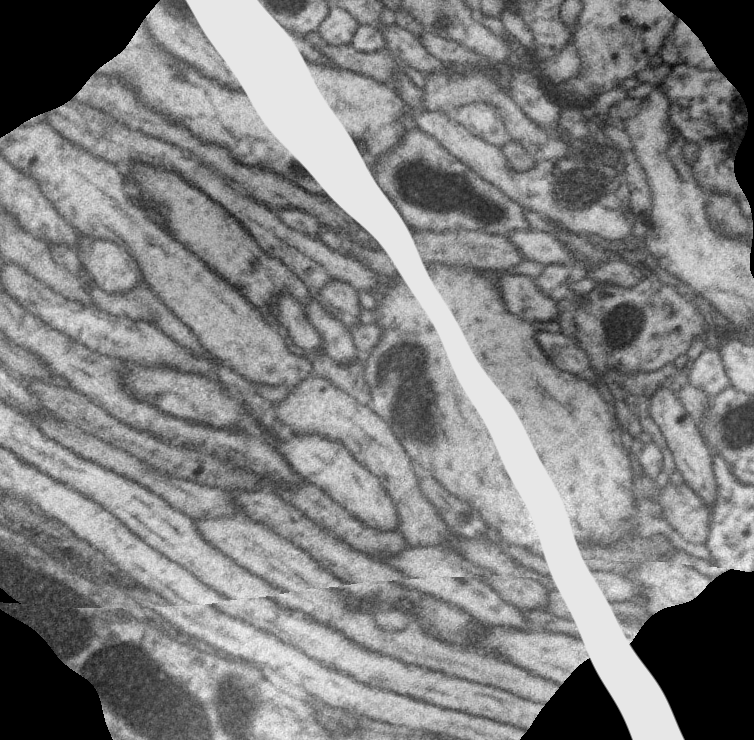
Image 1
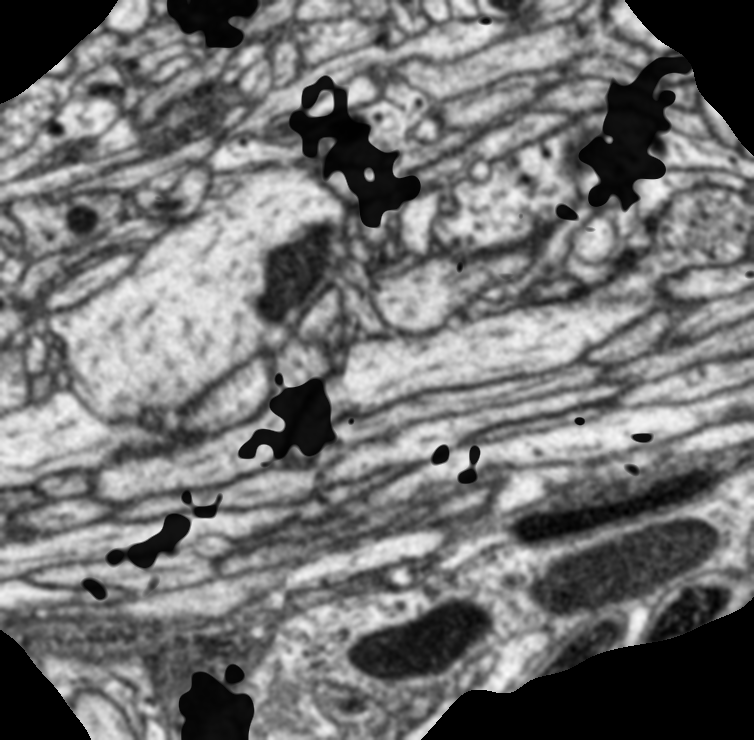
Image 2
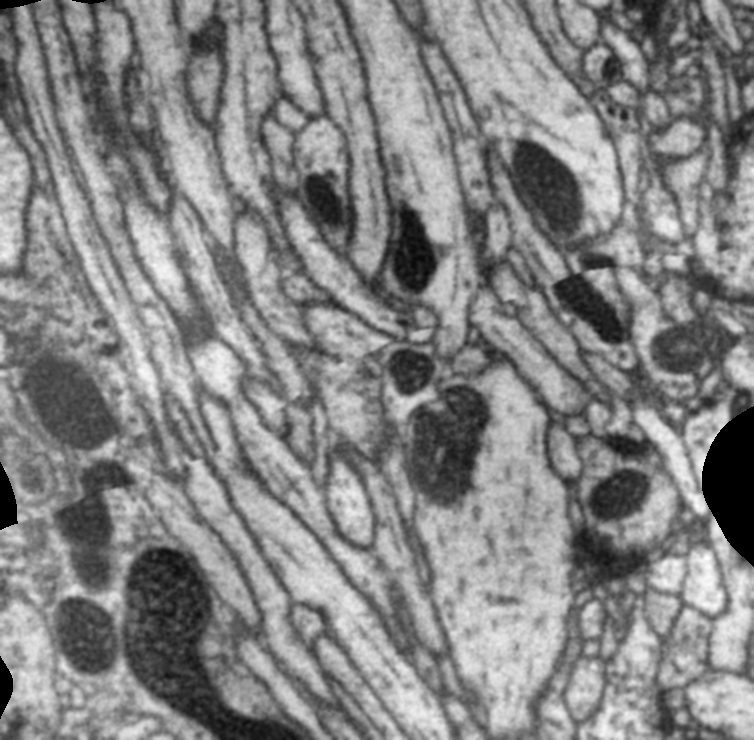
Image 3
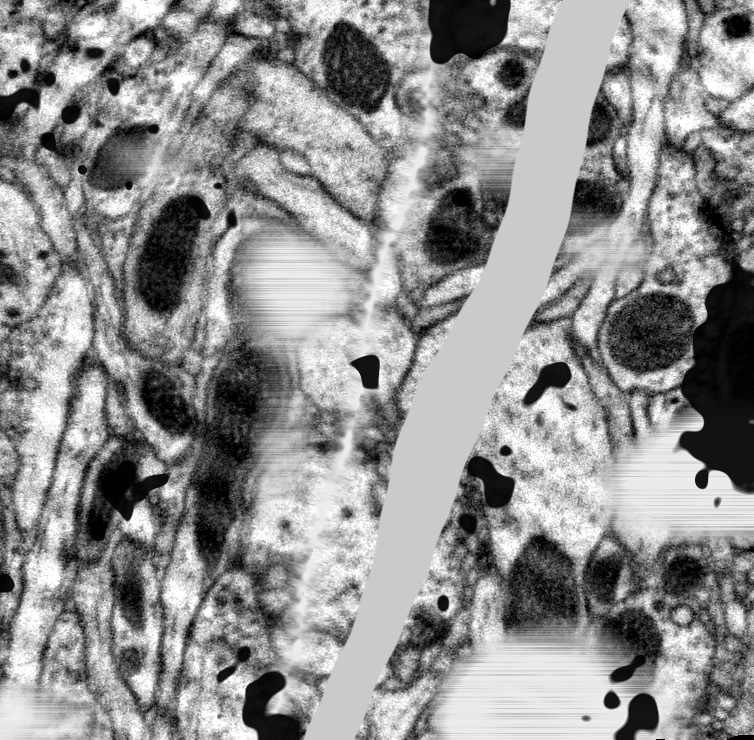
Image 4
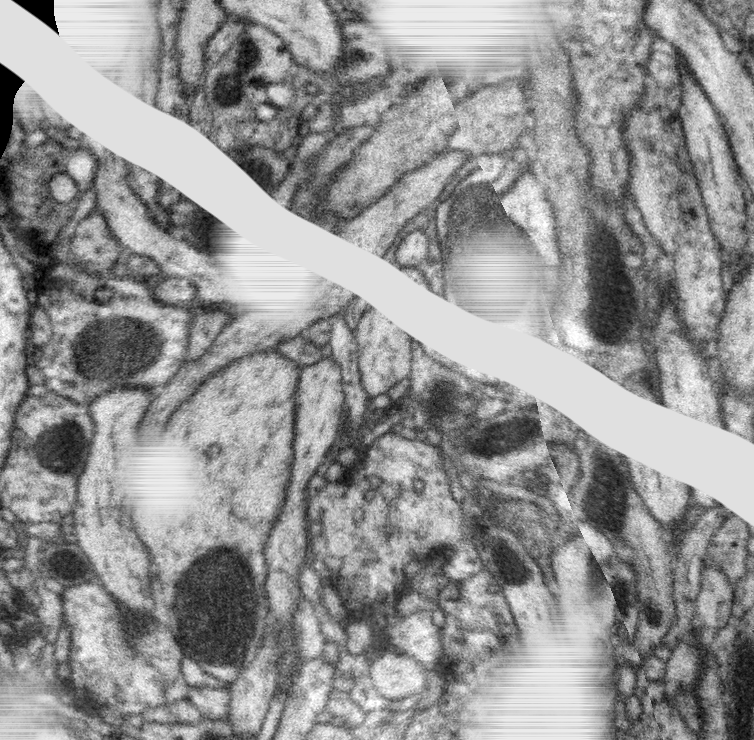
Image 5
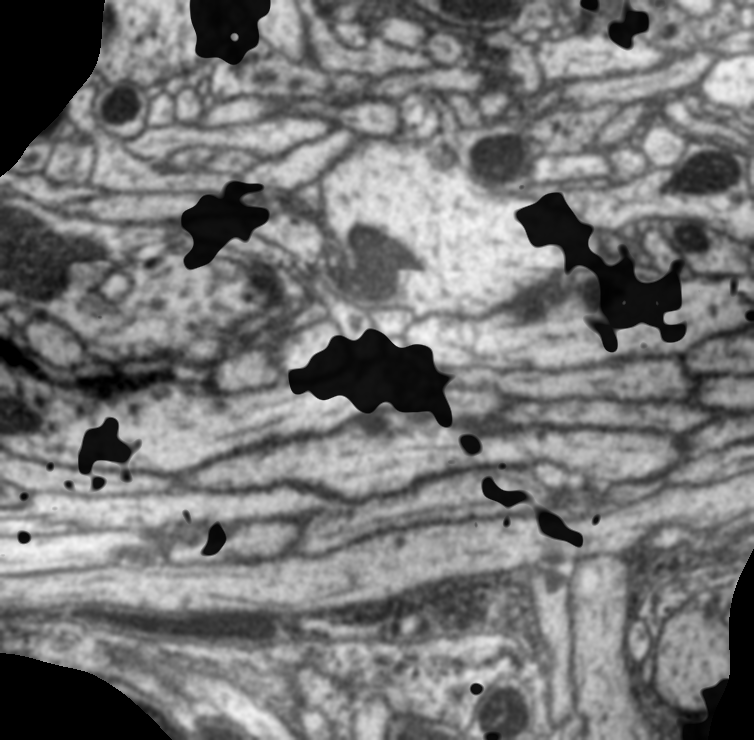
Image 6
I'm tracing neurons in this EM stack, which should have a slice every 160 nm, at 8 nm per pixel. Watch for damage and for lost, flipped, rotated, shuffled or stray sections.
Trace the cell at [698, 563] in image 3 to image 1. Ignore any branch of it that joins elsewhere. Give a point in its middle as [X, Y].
[752, 369]

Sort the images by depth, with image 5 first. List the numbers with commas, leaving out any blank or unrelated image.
5, 4, 6, 2, 1, 3

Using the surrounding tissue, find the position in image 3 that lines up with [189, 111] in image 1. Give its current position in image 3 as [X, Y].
[478, 54]

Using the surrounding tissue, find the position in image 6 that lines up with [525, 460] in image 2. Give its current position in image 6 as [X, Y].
[243, 557]

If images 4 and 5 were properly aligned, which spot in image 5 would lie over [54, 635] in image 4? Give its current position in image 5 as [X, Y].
[681, 692]

